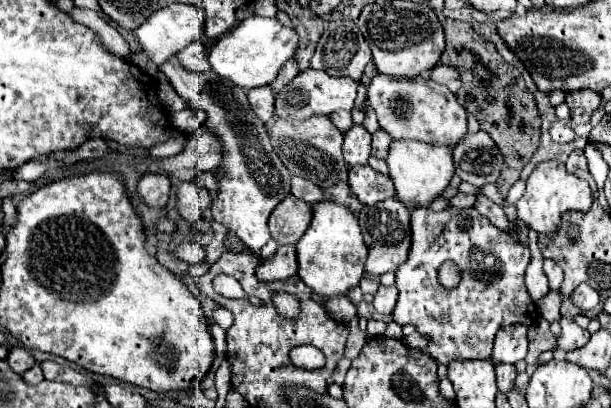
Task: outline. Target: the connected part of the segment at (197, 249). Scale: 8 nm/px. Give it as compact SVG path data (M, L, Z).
M195 240L181 242L175 250L171 250L171 254L173 254L173 258L183 260L187 264L199 264L205 260L205 248Z

